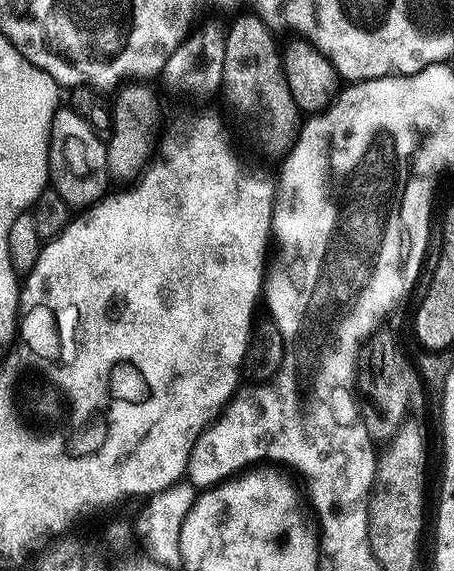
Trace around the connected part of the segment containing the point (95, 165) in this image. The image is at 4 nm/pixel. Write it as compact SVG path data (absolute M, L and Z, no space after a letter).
M60 106L51 122L47 169L50 186L61 193L67 206L72 209L86 209L108 194L107 144L100 132L93 130L85 117L72 111L70 106Z

